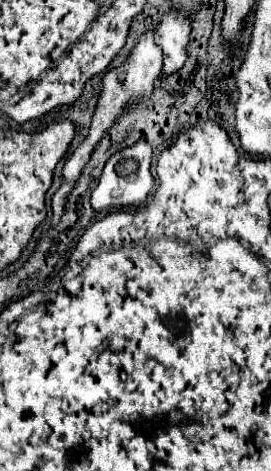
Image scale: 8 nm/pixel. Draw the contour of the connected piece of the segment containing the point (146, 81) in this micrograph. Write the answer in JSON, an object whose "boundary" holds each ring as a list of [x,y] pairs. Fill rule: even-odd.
{"boundary":[[[151,30],[145,32],[145,34],[139,38],[139,42],[135,44],[135,48],[131,50],[129,58],[127,58],[121,66],[109,70],[109,72],[103,76],[103,80],[101,80],[101,94],[99,94],[99,100],[97,100],[97,106],[95,106],[95,114],[93,114],[93,118],[91,118],[89,134],[87,134],[87,138],[79,144],[79,148],[71,154],[71,158],[67,160],[67,164],[65,164],[65,168],[63,168],[65,184],[63,184],[63,186],[55,192],[55,196],[53,196],[53,218],[51,218],[51,224],[57,224],[57,222],[59,222],[59,218],[61,218],[61,214],[63,214],[63,204],[65,204],[65,198],[67,198],[69,190],[71,190],[73,184],[77,182],[77,178],[79,178],[83,166],[89,162],[89,156],[91,156],[95,144],[103,138],[103,134],[105,134],[105,132],[119,120],[119,116],[123,114],[125,104],[131,104],[133,100],[139,100],[141,96],[151,94],[153,82],[155,82],[155,78],[161,74],[161,68],[163,68],[163,54],[161,54],[161,48],[155,44],[155,38],[153,38],[153,36],[155,36],[155,32],[151,32]]]}

